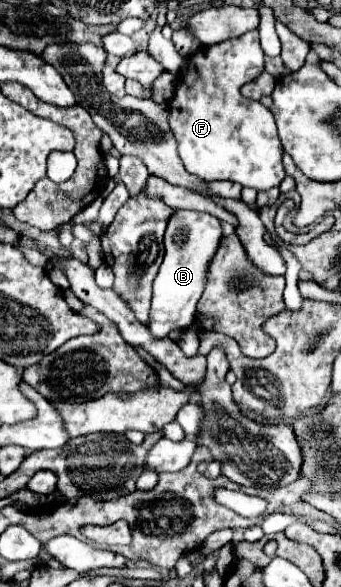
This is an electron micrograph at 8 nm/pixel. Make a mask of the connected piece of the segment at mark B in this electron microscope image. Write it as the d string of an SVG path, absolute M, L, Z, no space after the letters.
M177 209L167 221L165 259L153 283L153 303L149 315L149 331L153 337L167 337L173 329L187 329L195 319L195 305L207 285L209 263L221 243L221 221L209 213Z

